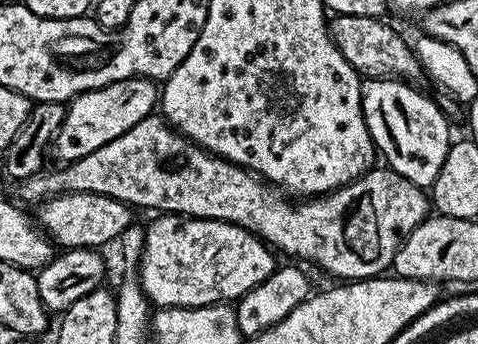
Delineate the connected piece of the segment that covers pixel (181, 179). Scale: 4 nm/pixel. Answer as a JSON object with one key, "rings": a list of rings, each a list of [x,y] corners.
{"rings":[[[158,114],[145,116],[136,122],[136,126],[132,126],[132,130],[120,134],[120,138],[112,138],[112,142],[100,146],[100,150],[92,150],[92,154],[58,167],[62,168],[54,168],[51,172],[43,170],[21,181],[17,185],[17,199],[41,202],[65,192],[91,192],[116,198],[138,210],[155,208],[153,211],[158,214],[239,224],[241,228],[262,237],[267,245],[273,246],[279,253],[282,251],[290,256],[299,256],[302,260],[315,260],[328,275],[339,276],[337,279],[342,282],[372,280],[383,275],[393,265],[408,234],[412,234],[412,230],[416,230],[416,226],[420,226],[420,222],[424,222],[432,212],[432,200],[427,189],[408,182],[408,178],[396,174],[388,166],[371,167],[359,180],[335,188],[329,194],[306,198],[301,202],[287,198],[273,184],[250,169],[241,168],[193,144],[182,133],[174,131]]]}

